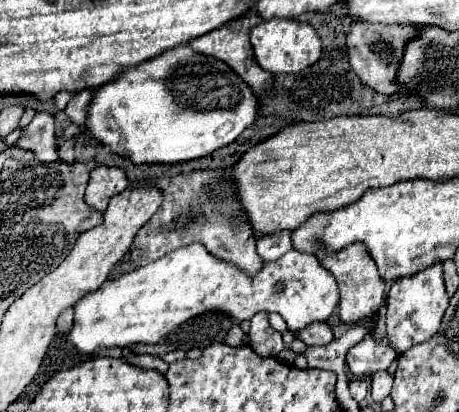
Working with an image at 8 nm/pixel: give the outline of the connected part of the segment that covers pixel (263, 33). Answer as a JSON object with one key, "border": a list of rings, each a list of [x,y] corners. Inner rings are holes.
{"border":[[[271,18],[261,22],[251,30],[251,44],[259,66],[273,74],[301,72],[321,58],[321,38],[317,30],[305,22],[297,22],[291,18]]]}

